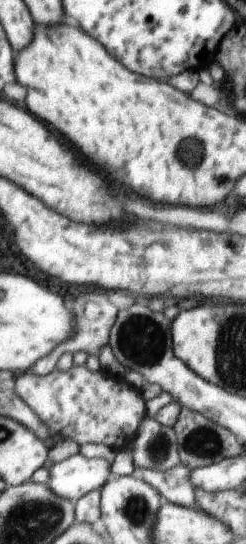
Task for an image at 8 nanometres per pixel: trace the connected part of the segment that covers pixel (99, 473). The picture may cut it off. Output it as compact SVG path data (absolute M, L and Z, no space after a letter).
M77 453L71 455L61 462L52 463L48 467L49 476L48 487L56 496L71 500L74 503L84 495L92 491L100 491L105 486L108 476L110 476L110 461L105 458L86 458Z

